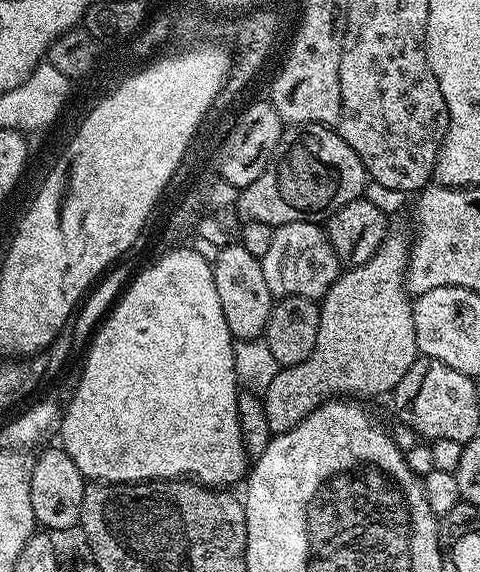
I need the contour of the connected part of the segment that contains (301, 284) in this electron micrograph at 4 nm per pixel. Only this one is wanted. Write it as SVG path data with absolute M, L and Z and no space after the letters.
M299 220L279 225L270 238L270 250L259 257L262 275L273 297L304 296L308 300L322 298L342 271L342 261L332 249L328 233L319 223Z

